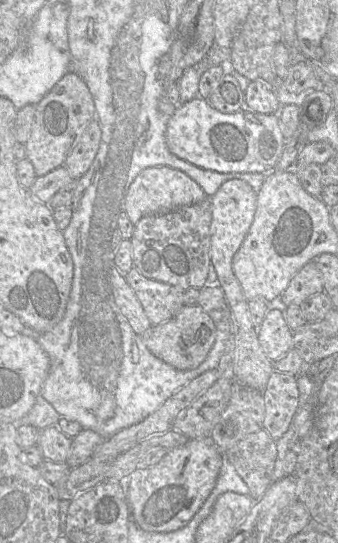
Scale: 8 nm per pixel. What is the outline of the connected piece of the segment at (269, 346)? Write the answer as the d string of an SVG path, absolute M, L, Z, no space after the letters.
M269 308L258 328L259 343L271 361L276 361L293 348L293 331L289 328L285 311Z

